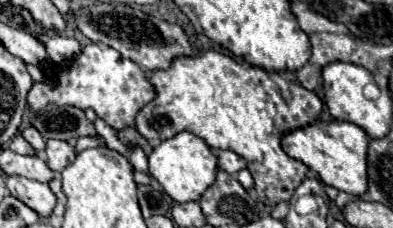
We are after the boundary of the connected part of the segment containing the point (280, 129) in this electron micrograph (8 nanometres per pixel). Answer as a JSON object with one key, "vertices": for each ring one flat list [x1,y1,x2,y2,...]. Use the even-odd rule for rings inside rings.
{"vertices":[[216,50,198,52,190,58,180,56,168,70,152,72,150,82,156,88,156,100,146,104,136,116,136,130,144,138,166,140,184,130,192,132,212,150,232,150,248,162,260,202,266,206,290,202,294,190,306,178,308,168,282,150,282,138,320,118,324,104,316,92,288,82,276,72,266,72,256,66,246,68],[273,94,288,98,288,102,282,102,282,112,274,104]]}

